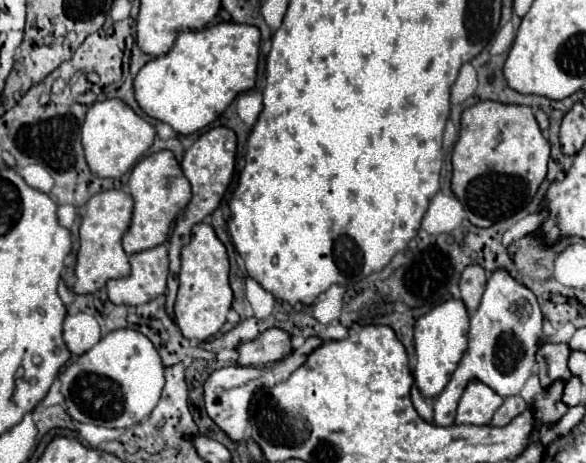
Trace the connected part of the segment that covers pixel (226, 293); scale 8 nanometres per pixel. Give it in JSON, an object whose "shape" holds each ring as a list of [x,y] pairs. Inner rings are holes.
{"shape":[[[198,223],[192,227],[192,239],[182,247],[182,271],[180,271],[180,289],[176,297],[176,323],[186,339],[204,341],[220,331],[226,323],[226,313],[232,307],[232,289],[228,283],[228,253],[224,243],[216,237],[212,225]]]}

